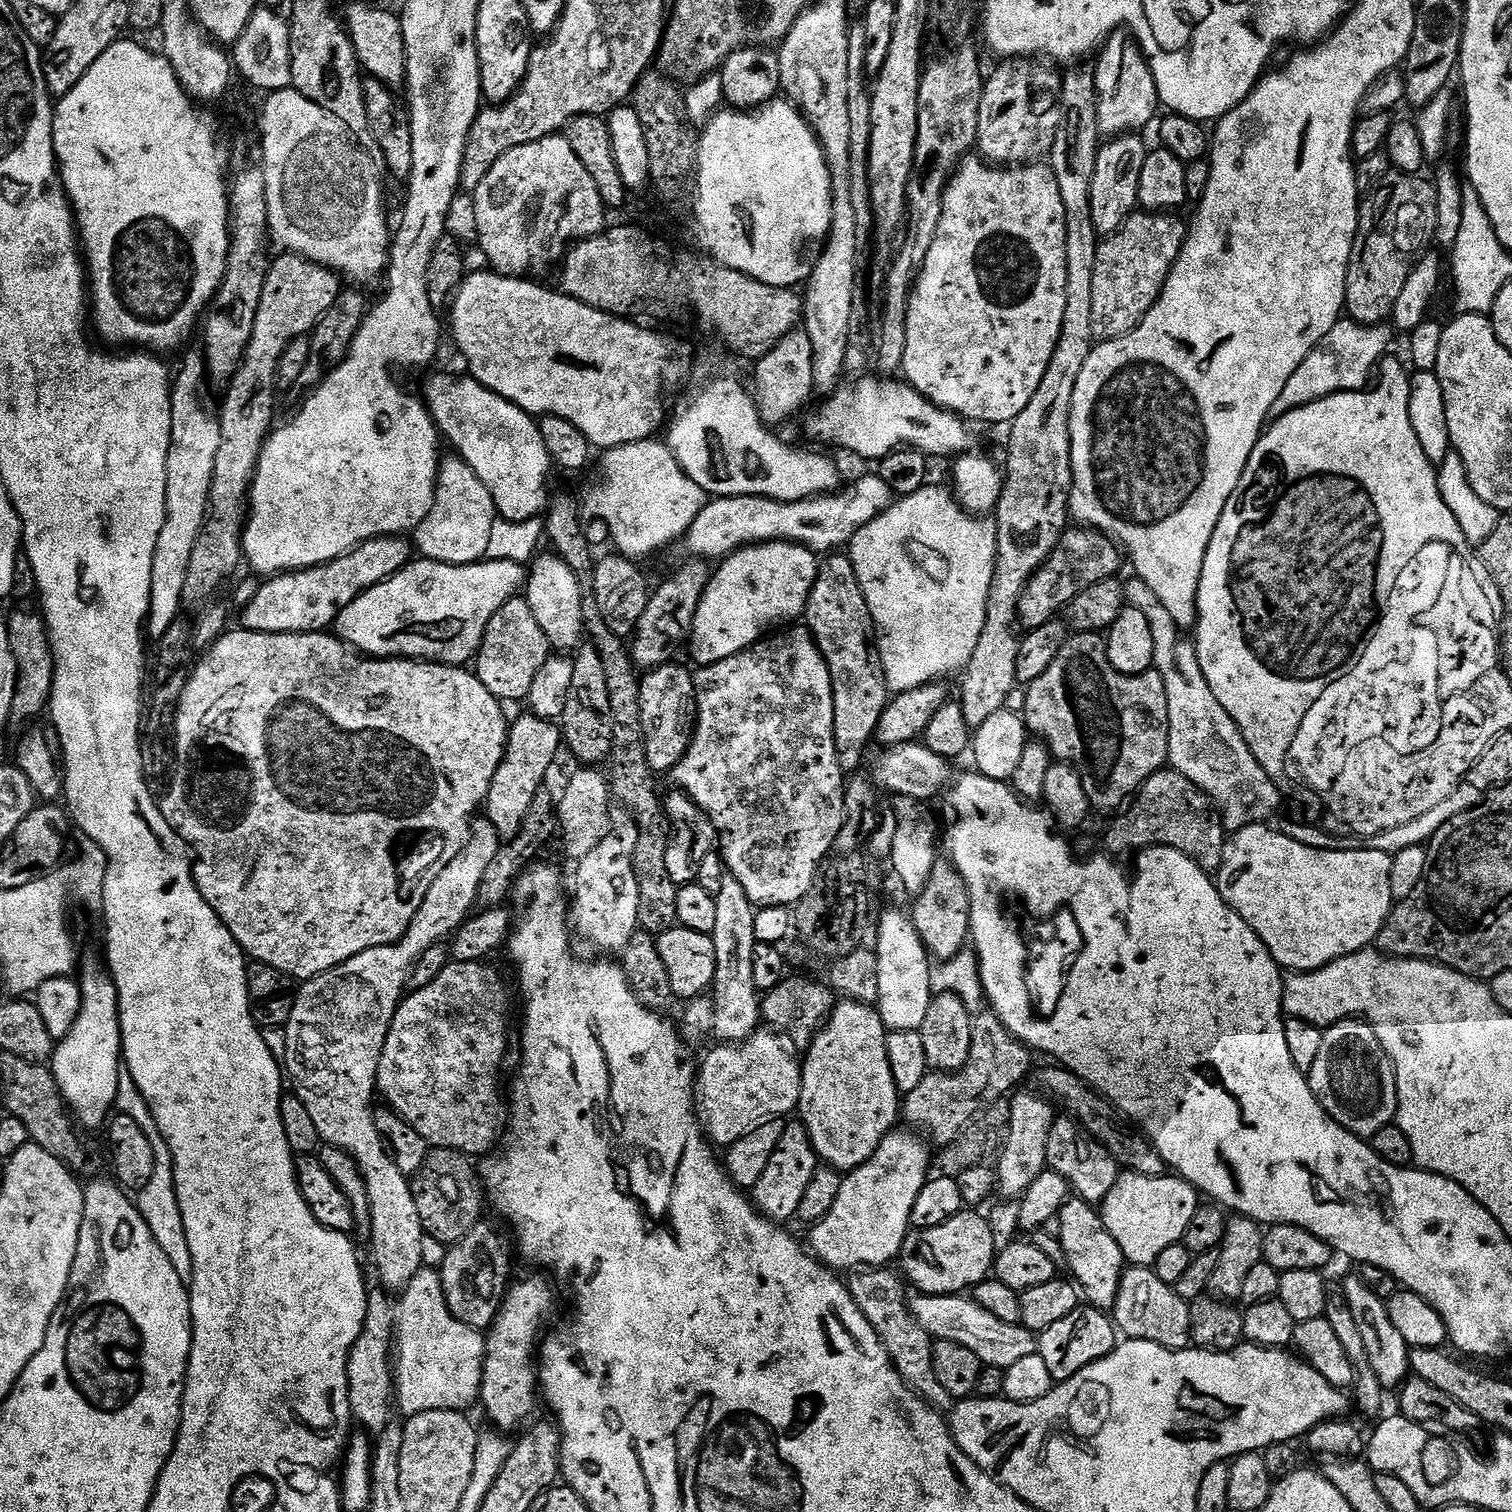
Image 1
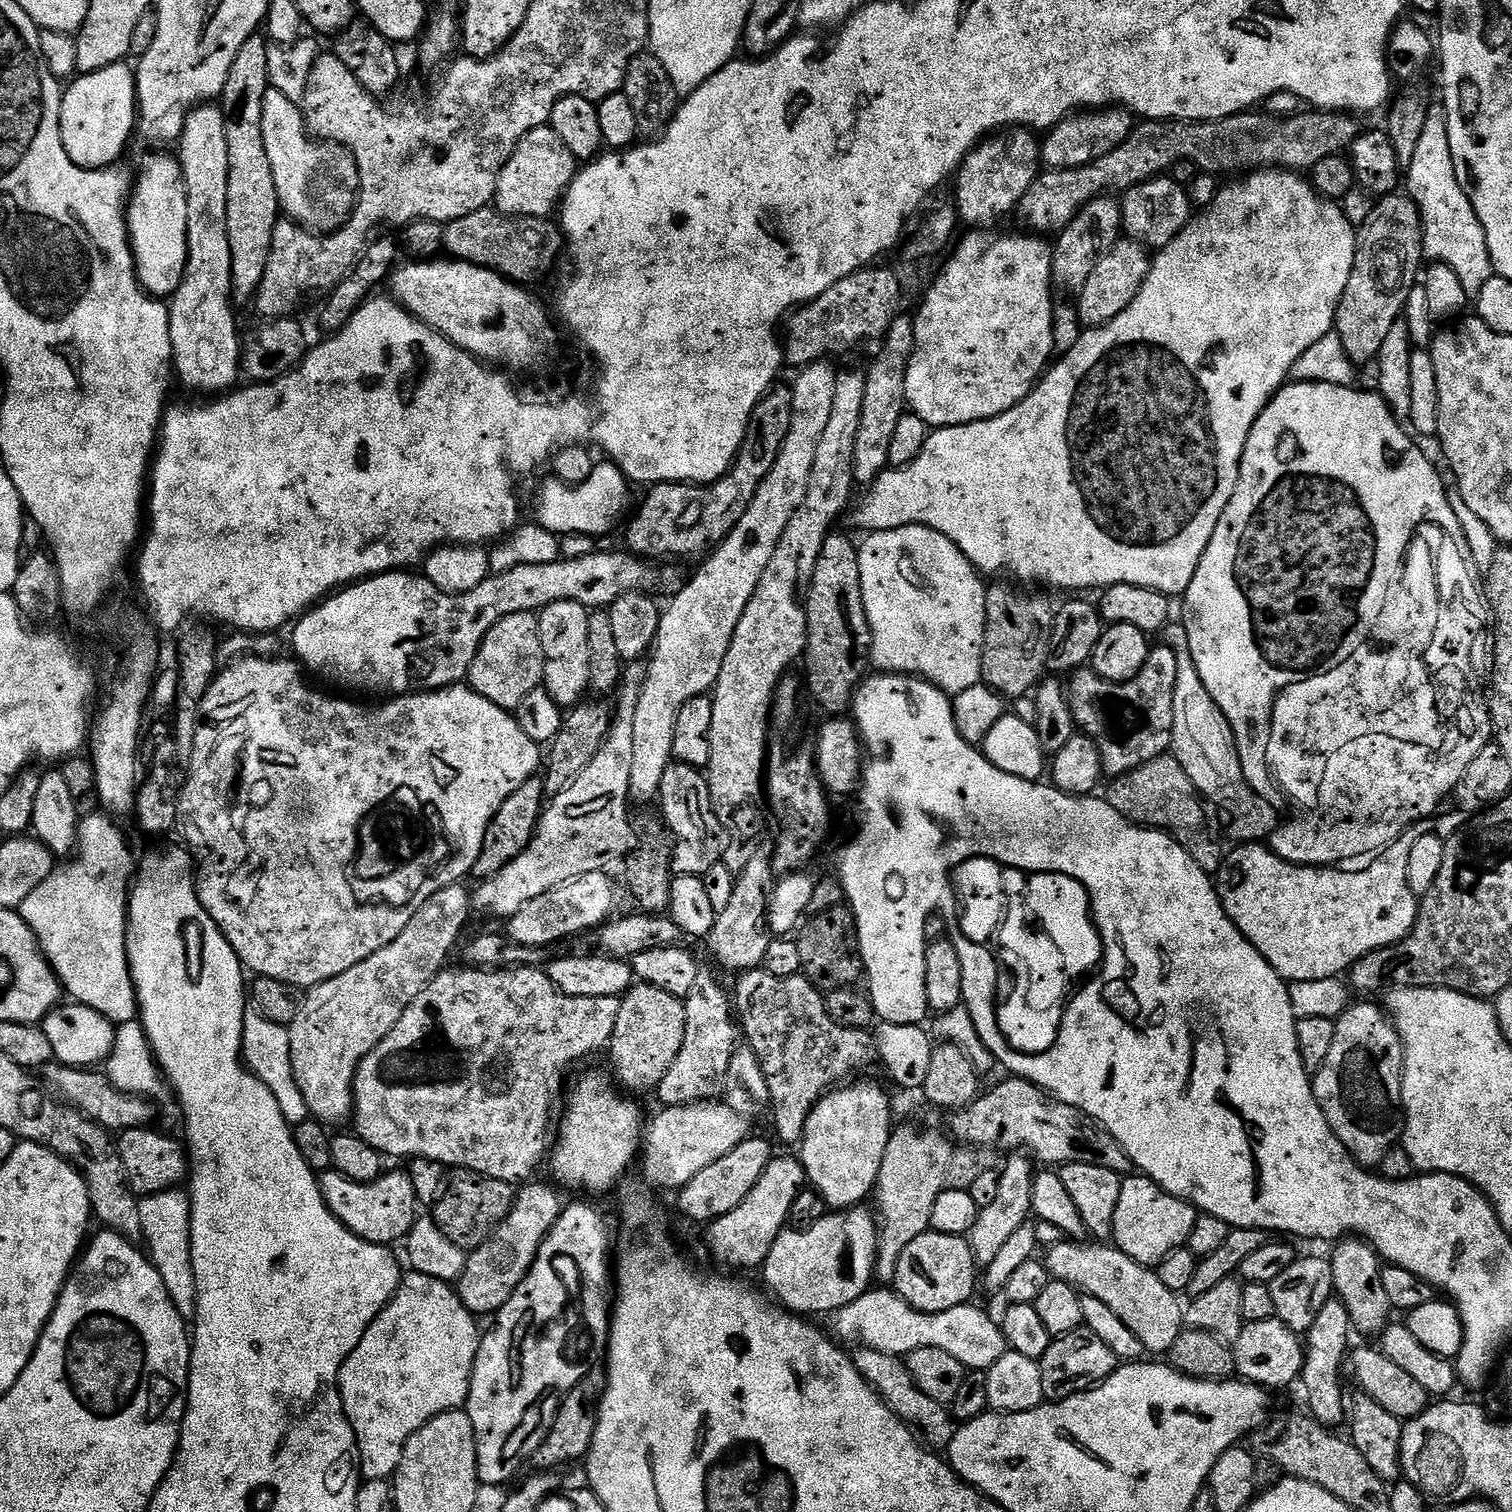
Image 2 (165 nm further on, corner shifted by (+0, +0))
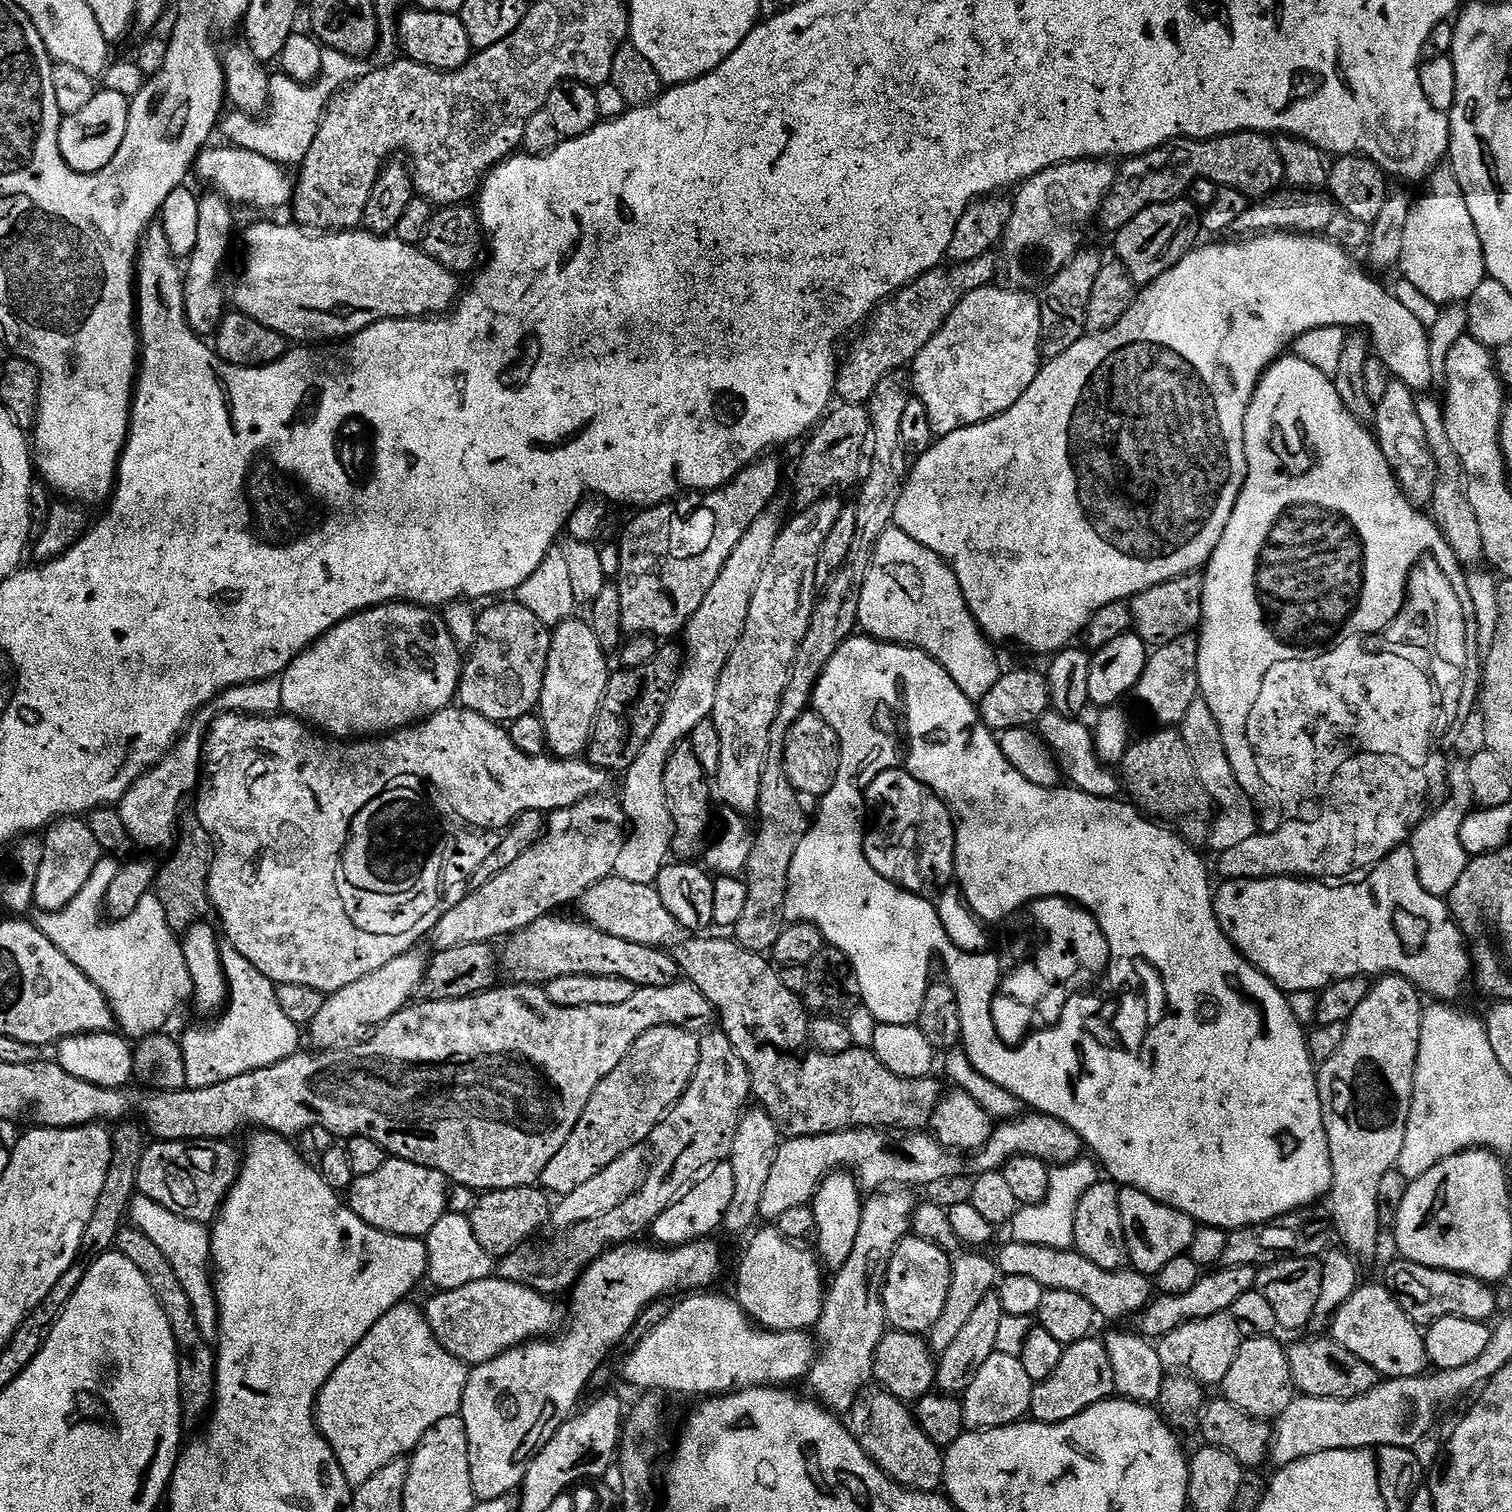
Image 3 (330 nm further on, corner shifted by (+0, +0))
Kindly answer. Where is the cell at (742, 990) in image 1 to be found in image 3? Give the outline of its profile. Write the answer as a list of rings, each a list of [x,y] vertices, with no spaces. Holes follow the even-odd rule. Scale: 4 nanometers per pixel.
[[[749,1107],[738,1122],[738,1134],[734,1134],[734,1146],[727,1159],[727,1163],[731,1164],[734,1170],[734,1199],[730,1201],[724,1215],[722,1228],[725,1233],[751,1233],[757,1227],[756,1220],[761,1219],[762,1193],[766,1181],[770,1179],[770,1170],[774,1167],[774,1157],[778,1154],[781,1143],[782,1137],[776,1123],[765,1114],[763,1108]]]

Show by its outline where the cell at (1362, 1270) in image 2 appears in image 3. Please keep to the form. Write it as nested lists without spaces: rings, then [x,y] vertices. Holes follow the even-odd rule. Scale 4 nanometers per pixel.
[[[1381,975],[1369,987],[1366,1002],[1362,1002],[1349,1018],[1346,1038],[1342,1038],[1338,1054],[1334,1054],[1330,1062],[1319,1065],[1316,1074],[1332,1162],[1332,1191],[1326,1197],[1326,1208],[1339,1243],[1360,1262],[1374,1259],[1380,1248],[1382,1229],[1378,1222],[1378,1190],[1382,1177],[1396,1168],[1402,1154],[1402,1142],[1406,1142],[1406,1122],[1410,1118],[1420,1027],[1424,1017],[1420,999],[1422,996],[1416,985],[1406,977]]]

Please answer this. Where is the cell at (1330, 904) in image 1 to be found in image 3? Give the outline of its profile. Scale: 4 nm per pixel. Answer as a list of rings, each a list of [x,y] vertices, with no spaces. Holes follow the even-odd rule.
[[[1401,846],[1393,849],[1388,856],[1385,856],[1380,863],[1367,873],[1368,880],[1361,884],[1348,884],[1352,882],[1340,882],[1333,886],[1328,882],[1313,882],[1308,878],[1293,878],[1289,876],[1266,877],[1261,880],[1227,880],[1223,881],[1220,888],[1217,887],[1214,892],[1212,905],[1216,911],[1216,917],[1220,923],[1221,930],[1230,938],[1232,945],[1250,961],[1254,967],[1262,974],[1269,976],[1286,994],[1293,992],[1315,992],[1319,993],[1325,988],[1329,988],[1334,982],[1342,978],[1354,978],[1355,976],[1367,976],[1369,978],[1379,977],[1381,974],[1395,974],[1404,976],[1415,984],[1421,993],[1429,992],[1432,998],[1440,1002],[1456,1002],[1464,992],[1464,983],[1469,983],[1473,975],[1472,958],[1470,955],[1470,944],[1463,932],[1460,931],[1459,924],[1452,917],[1452,909],[1441,897],[1434,894],[1426,894],[1422,890],[1422,882],[1418,882],[1418,870],[1414,866],[1414,854],[1411,847]]]

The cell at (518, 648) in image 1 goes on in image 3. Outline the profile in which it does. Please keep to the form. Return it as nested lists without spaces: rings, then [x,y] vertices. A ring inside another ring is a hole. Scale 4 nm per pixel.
[[[504,602],[493,603],[493,608],[477,615],[478,638],[462,664],[458,704],[487,720],[511,722],[539,705],[552,634],[526,606],[500,603]]]

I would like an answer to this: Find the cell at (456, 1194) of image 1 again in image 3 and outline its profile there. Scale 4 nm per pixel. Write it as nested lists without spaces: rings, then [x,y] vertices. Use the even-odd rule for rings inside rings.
[[[539,1186],[483,1193],[470,1213],[474,1238],[478,1238],[478,1243],[482,1245],[482,1250],[486,1250],[486,1254],[494,1258],[505,1256],[515,1248],[521,1248],[523,1244],[529,1243],[533,1239],[531,1236],[543,1224],[549,1223],[553,1207],[549,1193]]]

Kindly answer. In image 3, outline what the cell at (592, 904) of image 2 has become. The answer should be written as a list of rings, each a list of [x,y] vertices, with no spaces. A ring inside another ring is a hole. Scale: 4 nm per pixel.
[[[614,874],[587,888],[580,896],[578,907],[584,923],[593,924],[606,934],[614,934],[614,938],[638,942],[642,946],[667,949],[677,943],[682,932],[680,923],[672,917],[670,910],[666,910],[666,906],[662,906],[662,898],[658,898],[653,885],[626,882],[626,878],[618,878]]]

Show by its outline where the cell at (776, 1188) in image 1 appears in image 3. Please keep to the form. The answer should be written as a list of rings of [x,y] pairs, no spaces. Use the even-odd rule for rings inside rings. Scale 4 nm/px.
[[[705,1238],[703,1240],[695,1240],[692,1244],[677,1244],[675,1246],[653,1246],[651,1243],[648,1243],[648,1245],[644,1244],[645,1242],[629,1242],[619,1244],[617,1248],[608,1249],[594,1263],[588,1265],[575,1281],[575,1284],[577,1284],[576,1289],[572,1292],[572,1312],[570,1308],[570,1319],[559,1335],[555,1338],[537,1338],[521,1347],[512,1348],[510,1351],[504,1352],[490,1362],[477,1364],[469,1371],[466,1390],[462,1394],[462,1406],[460,1407],[459,1415],[466,1422],[466,1438],[470,1446],[470,1482],[472,1483],[472,1489],[474,1490],[477,1501],[502,1498],[503,1496],[515,1493],[519,1489],[520,1485],[524,1482],[524,1475],[528,1469],[528,1461],[533,1456],[538,1455],[543,1444],[550,1442],[550,1438],[554,1438],[554,1434],[565,1424],[568,1417],[577,1411],[578,1405],[581,1403],[580,1395],[583,1394],[584,1387],[587,1389],[591,1385],[593,1374],[607,1361],[604,1359],[611,1354],[612,1348],[618,1347],[619,1344],[623,1345],[627,1341],[630,1330],[638,1318],[638,1314],[642,1314],[642,1310],[646,1310],[646,1306],[650,1306],[655,1300],[671,1297],[671,1292],[676,1292],[679,1288],[688,1288],[684,1290],[707,1289],[704,1288],[707,1284],[712,1284],[719,1278],[720,1248],[714,1241],[715,1239]]]

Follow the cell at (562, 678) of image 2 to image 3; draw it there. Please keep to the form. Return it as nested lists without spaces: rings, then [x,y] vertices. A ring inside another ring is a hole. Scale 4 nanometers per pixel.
[[[587,619],[564,620],[551,629],[551,634],[550,658],[546,666],[546,678],[542,682],[538,715],[546,726],[548,752],[556,758],[576,758],[587,749],[588,739],[592,737],[592,727],[596,721],[598,710],[602,706],[602,698],[606,694],[606,686],[608,685],[609,657],[602,650],[602,646],[598,646],[598,638]]]

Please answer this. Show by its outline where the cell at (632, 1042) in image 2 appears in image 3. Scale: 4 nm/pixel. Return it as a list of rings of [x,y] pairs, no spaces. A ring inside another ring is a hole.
[[[674,1026],[646,1030],[646,1034],[630,1046],[626,1058],[598,1082],[598,1090],[590,1094],[590,1102],[586,1102],[578,1126],[570,1130],[566,1146],[562,1146],[562,1150],[550,1158],[546,1170],[542,1170],[539,1187],[557,1197],[565,1196],[578,1190],[582,1182],[590,1182],[594,1174],[610,1166],[610,1162],[626,1154],[626,1150],[641,1147],[688,1089],[698,1066],[699,1053],[700,1036],[697,1033]]]

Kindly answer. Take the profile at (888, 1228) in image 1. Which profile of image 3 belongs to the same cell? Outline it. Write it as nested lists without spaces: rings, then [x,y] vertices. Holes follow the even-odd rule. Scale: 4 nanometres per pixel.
[[[761,1227],[751,1237],[753,1240],[748,1244],[748,1253],[740,1260],[735,1299],[739,1300],[744,1311],[759,1327],[770,1332],[802,1332],[815,1329],[824,1309],[825,1269],[815,1251],[807,1252],[804,1249],[807,1247],[787,1240],[780,1233],[779,1227],[764,1227],[768,1228]]]

